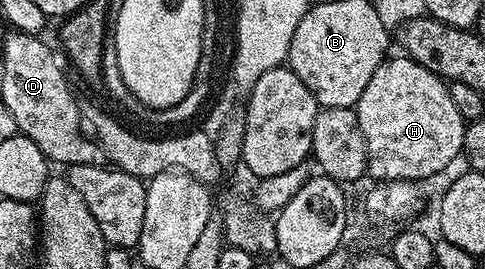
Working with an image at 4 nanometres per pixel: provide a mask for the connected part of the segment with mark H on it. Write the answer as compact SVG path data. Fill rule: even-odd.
M404 55L390 56L371 75L371 83L367 83L363 95L359 95L356 106L359 127L363 131L363 139L367 143L369 156L368 176L382 181L416 181L421 177L433 177L441 173L453 160L461 157L463 147L463 131L466 121L455 111L455 103L451 103L449 85L437 74L432 73L417 61Z

